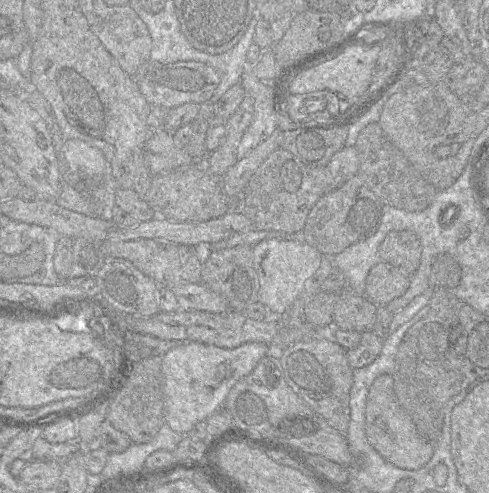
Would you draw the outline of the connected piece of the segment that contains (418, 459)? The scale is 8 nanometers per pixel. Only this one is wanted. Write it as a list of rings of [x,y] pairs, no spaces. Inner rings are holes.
[[[390,374],[378,376],[372,383],[366,400],[366,436],[371,446],[388,462],[405,470],[418,470],[428,463],[434,445],[424,440],[394,392]]]

